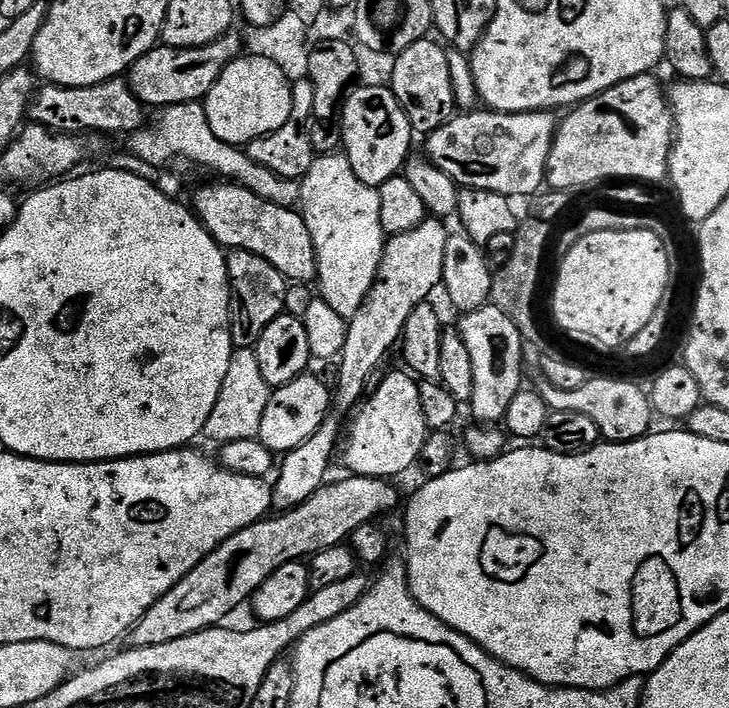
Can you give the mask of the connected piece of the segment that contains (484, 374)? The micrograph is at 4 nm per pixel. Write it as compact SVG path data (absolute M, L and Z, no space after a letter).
M491 302L473 312L463 313L459 319L460 337L466 342L470 362L474 362L474 392L470 401L472 420L481 425L495 425L503 421L506 410L510 410L510 402L514 402L514 394L522 390L526 341L518 326L514 326L514 322L510 322L510 318Z

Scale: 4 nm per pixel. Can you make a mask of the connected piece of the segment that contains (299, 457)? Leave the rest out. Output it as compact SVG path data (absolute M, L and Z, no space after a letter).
M426 218L418 226L414 226L414 230L406 230L406 234L387 237L376 281L366 294L361 308L347 321L344 348L338 355L340 373L336 376L336 388L334 384L332 407L328 416L322 426L318 426L318 430L314 430L314 434L306 438L306 442L302 442L302 446L283 453L281 460L284 461L281 464L279 461L272 491L275 511L288 511L304 504L329 479L328 467L332 464L332 455L335 452L337 455L342 429L353 409L365 399L370 374L374 374L384 364L382 362L387 358L388 351L399 345L404 335L406 318L410 318L414 306L425 303L431 297L428 295L435 288L437 291L441 287L450 235L449 229L444 229L444 224L443 219Z

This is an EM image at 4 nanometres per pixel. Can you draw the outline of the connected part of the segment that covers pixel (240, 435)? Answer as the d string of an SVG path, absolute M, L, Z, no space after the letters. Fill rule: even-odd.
M237 348L233 351L232 357L230 358L230 370L226 370L226 379L222 382L222 390L218 393L218 402L214 402L214 410L210 410L210 418L206 418L206 426L203 430L205 437L209 436L212 440L224 440L220 442L231 442L233 440L255 440L260 435L260 427L262 426L262 414L266 414L266 406L268 405L268 397L270 395L270 389L266 378L262 378L262 370L258 370L258 358L256 357L255 351L251 348Z

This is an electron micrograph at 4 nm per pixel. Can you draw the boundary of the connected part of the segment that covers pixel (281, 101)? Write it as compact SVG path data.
M241 54L222 70L203 106L210 118L210 130L214 130L222 142L247 146L286 126L292 116L292 84L270 58Z

